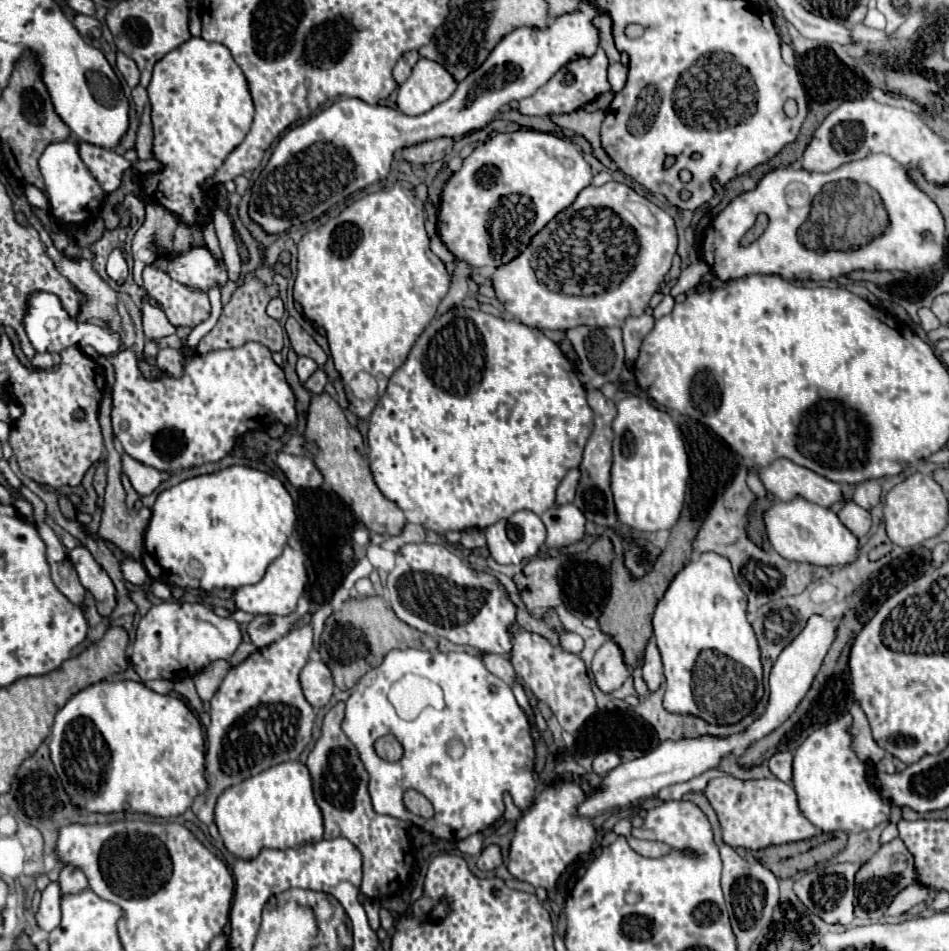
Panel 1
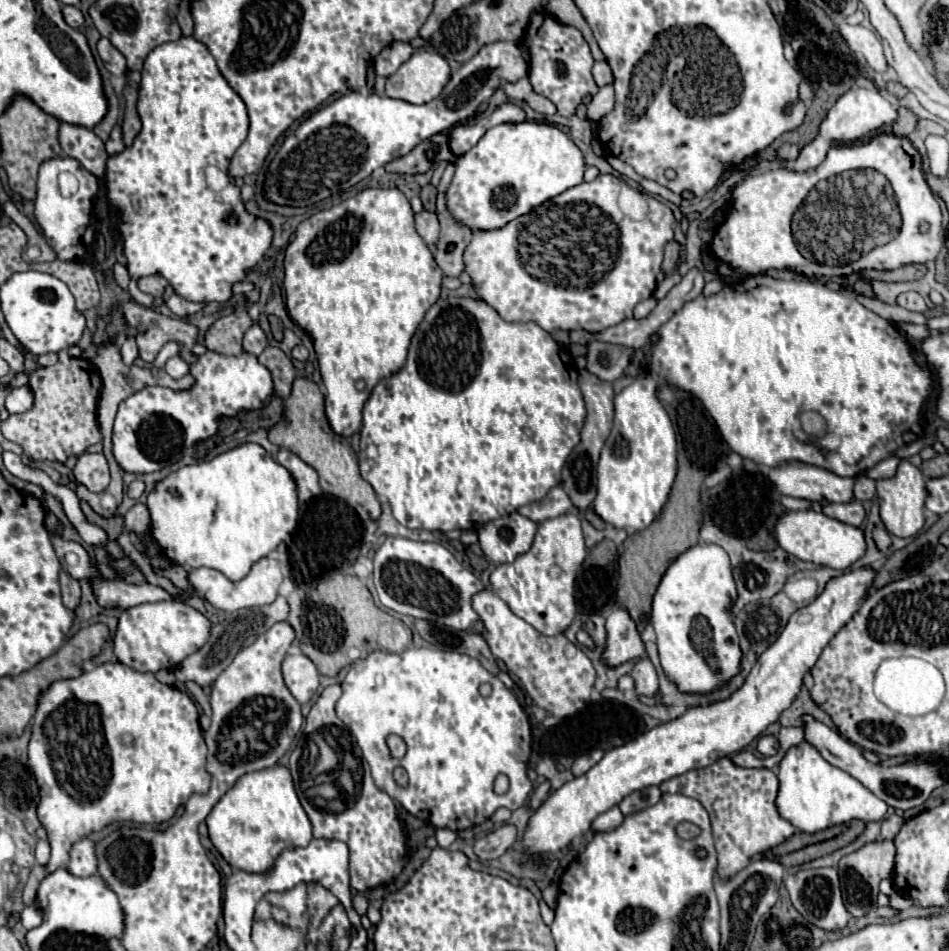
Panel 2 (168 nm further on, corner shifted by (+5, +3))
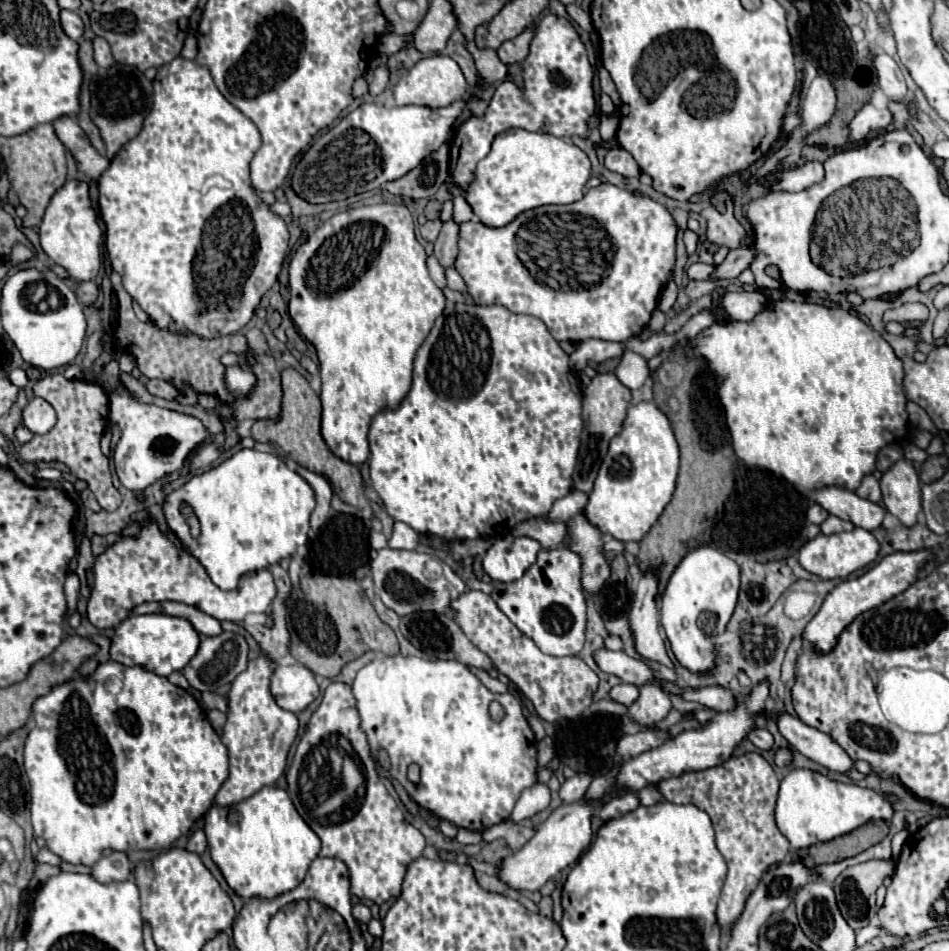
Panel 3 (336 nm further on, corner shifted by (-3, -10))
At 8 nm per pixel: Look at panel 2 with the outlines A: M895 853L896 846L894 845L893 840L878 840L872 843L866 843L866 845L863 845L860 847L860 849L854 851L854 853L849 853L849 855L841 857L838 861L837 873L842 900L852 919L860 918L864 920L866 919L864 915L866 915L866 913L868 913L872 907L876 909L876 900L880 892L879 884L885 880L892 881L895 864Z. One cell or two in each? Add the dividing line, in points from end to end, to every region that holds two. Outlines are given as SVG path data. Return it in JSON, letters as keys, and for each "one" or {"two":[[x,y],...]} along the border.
{"A":"one"}

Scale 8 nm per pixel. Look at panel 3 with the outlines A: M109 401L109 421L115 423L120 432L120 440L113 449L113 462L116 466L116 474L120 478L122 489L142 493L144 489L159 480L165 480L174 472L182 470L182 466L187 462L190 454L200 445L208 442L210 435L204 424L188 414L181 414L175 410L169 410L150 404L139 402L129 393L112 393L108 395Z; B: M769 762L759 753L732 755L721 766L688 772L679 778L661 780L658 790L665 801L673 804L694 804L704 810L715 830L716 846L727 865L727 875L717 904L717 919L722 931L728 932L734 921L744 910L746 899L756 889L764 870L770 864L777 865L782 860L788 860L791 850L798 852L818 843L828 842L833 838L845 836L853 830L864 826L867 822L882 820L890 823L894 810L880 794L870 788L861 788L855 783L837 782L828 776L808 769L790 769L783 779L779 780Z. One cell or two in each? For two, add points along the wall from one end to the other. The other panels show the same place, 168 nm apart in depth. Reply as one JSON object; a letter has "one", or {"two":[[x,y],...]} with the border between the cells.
{"A":"one","B":{"two":[[780,780],[774,807],[774,821],[776,827],[789,841],[791,849]]}}

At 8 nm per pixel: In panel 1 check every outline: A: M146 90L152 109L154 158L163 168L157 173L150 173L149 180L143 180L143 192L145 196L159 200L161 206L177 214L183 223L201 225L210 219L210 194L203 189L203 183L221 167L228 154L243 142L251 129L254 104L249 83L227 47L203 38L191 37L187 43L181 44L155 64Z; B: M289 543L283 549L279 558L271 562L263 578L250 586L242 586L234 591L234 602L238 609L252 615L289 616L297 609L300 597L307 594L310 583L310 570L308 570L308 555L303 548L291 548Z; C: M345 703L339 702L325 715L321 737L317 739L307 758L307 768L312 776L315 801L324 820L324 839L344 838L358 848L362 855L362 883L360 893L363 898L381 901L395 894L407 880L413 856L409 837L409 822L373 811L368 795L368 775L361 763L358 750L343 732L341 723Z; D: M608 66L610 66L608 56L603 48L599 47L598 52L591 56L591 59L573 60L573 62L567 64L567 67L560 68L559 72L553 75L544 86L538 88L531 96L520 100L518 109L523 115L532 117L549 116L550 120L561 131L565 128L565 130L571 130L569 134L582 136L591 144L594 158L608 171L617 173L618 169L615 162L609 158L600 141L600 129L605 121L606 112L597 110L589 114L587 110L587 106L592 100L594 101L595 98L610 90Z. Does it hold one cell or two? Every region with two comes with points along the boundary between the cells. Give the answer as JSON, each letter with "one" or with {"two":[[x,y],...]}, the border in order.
{"A":"one","B":"one","C":"one","D":{"two":[[586,108],[575,109],[568,113],[551,114],[549,116]]}}

